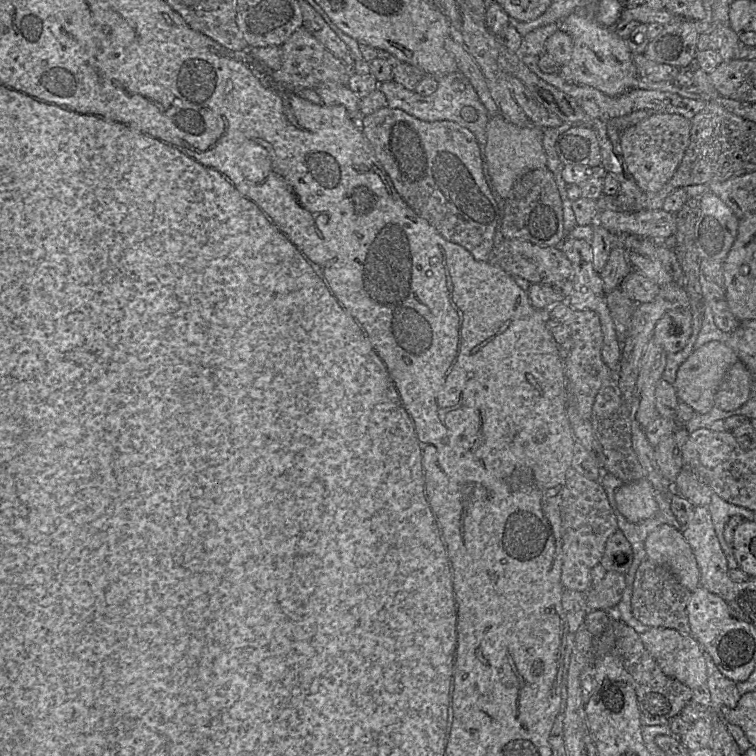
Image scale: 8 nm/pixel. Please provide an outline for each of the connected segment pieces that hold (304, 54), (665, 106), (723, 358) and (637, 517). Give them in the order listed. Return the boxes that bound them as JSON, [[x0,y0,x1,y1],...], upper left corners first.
[[272,29,350,93],[521,55,706,120],[672,341,737,414],[615,479,658,523]]

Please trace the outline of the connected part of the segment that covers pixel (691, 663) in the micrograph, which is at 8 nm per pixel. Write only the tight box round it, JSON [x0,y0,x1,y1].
[639,627,707,690]

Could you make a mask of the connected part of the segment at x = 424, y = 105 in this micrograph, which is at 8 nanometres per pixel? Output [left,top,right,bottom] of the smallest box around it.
[378,71,489,168]

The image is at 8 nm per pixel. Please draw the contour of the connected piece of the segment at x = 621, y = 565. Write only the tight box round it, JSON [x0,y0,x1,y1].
[600,530,633,575]

